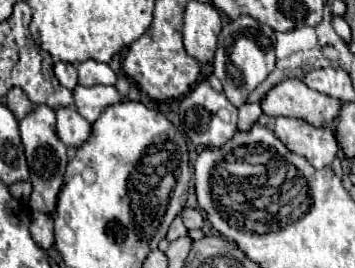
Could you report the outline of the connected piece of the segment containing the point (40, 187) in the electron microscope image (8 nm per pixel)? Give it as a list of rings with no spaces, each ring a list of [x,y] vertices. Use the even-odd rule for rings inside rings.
[[[35,106],[31,110],[31,114],[27,114],[19,122],[19,130],[21,130],[25,154],[27,154],[27,164],[29,164],[29,170],[31,170],[31,184],[33,184],[31,208],[39,210],[39,212],[45,212],[45,214],[51,214],[51,212],[55,212],[57,194],[61,190],[63,174],[65,174],[65,166],[67,166],[67,146],[59,140],[57,132],[55,132],[55,112],[53,112],[53,108]]]

